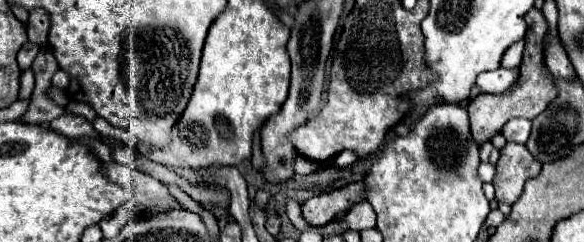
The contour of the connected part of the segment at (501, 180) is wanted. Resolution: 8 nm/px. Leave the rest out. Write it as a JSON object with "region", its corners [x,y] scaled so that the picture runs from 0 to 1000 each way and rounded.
{"region":[[[866,591],[866,607],[856,624],[849,723],[842,748],[849,781],[849,831],[877,847],[894,806],[901,740],[918,731],[925,698],[928,674],[904,632],[901,599]]]}

